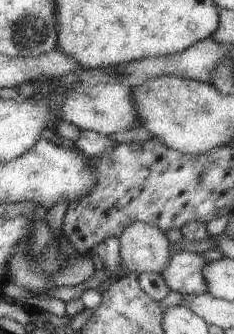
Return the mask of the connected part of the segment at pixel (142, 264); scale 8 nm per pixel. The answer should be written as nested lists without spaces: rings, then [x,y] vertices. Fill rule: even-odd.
[[[136,221],[122,229],[120,239],[121,263],[129,272],[137,275],[143,272],[161,273],[165,269],[166,261],[172,257],[170,242],[166,233],[157,226]]]

